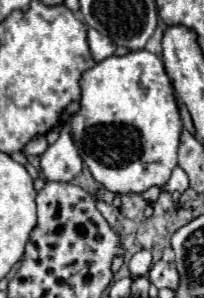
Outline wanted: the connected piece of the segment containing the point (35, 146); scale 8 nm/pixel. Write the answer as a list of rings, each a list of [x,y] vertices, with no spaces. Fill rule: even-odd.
[[[38,136],[36,140],[30,140],[28,144],[26,144],[26,148],[24,148],[24,154],[28,156],[40,156],[42,152],[44,152],[44,146],[48,146],[48,142],[46,142],[46,136]]]

